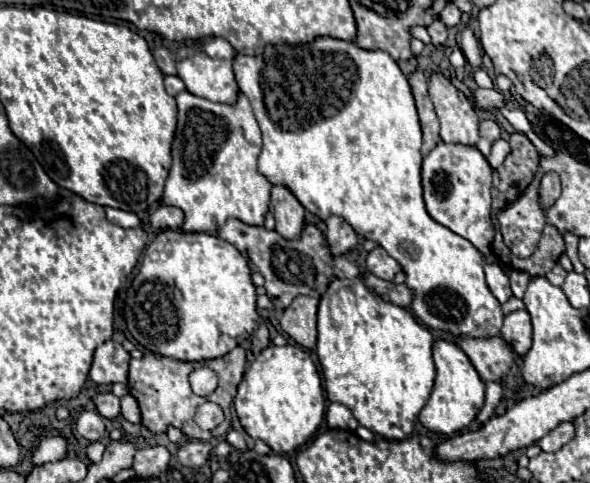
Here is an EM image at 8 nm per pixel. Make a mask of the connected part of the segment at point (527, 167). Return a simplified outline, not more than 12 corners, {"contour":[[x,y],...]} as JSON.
{"contour":[[525,135],[493,171],[493,219],[531,183],[539,161]]}

